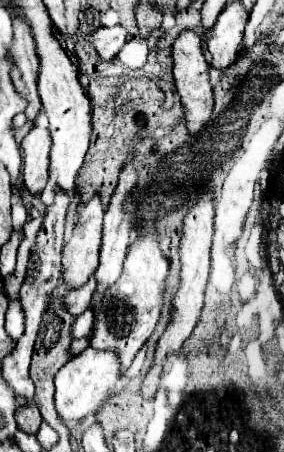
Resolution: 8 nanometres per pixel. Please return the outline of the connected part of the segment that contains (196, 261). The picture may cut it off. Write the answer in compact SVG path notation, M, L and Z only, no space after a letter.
M206 194L198 200L198 204L188 212L188 216L184 218L184 236L180 242L180 260L182 260L182 280L180 280L180 288L174 296L174 318L168 324L166 332L162 334L162 338L158 340L158 348L156 348L156 364L150 368L148 376L144 378L144 386L142 386L142 396L144 398L152 398L156 394L158 388L158 376L164 364L164 356L168 352L172 352L174 348L178 348L192 332L192 328L196 326L202 306L204 306L204 288L208 282L208 270L210 270L210 246L212 246L212 218L214 218L214 208L212 208L212 198Z

